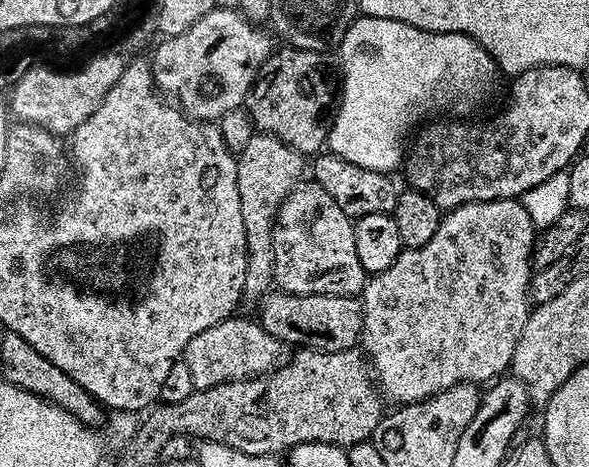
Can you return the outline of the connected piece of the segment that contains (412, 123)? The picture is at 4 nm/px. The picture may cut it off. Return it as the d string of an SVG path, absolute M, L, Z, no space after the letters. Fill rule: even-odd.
M359 17L348 29L340 54L344 86L340 92L340 106L334 117L334 126L330 129L328 147L335 156L345 156L352 165L362 166L369 171L394 173L398 166L399 170L408 151L406 138L410 131L417 132L429 115L438 115L453 107L466 107L469 103L484 102L489 97L494 82L500 79L498 64L493 57L467 35L437 35L391 19ZM346 123L358 123L354 127L355 135L350 135L347 139Z

